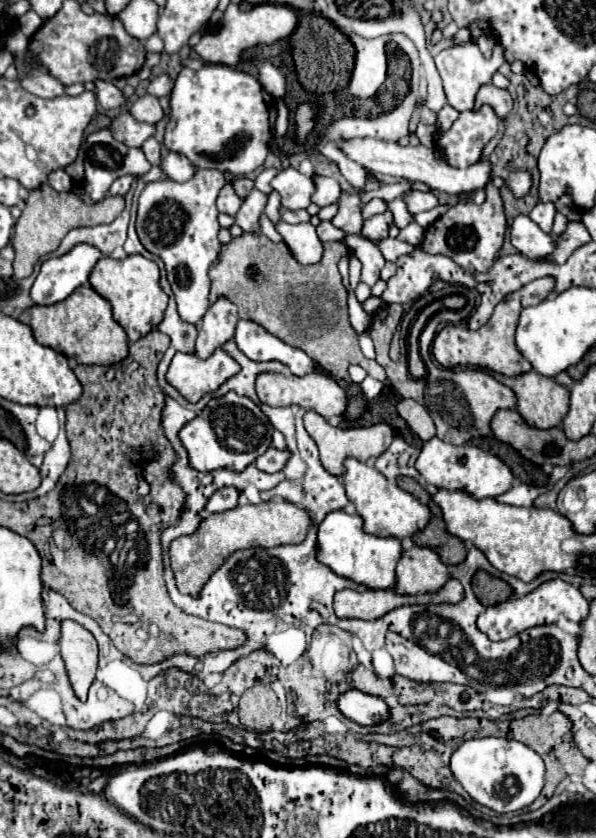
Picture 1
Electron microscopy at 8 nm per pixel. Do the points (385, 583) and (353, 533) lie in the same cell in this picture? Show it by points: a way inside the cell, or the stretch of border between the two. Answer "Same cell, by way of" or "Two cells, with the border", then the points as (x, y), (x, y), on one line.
Same cell, by way of (365, 560)

